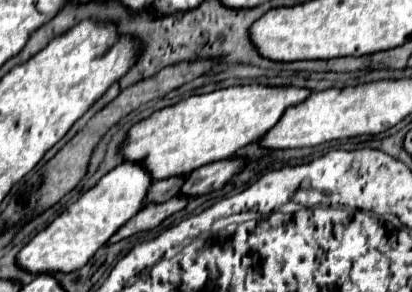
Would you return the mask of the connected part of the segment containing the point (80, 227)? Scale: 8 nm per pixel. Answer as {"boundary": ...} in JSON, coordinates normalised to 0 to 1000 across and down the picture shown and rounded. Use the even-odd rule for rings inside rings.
{"boundary":[[[299,555],[260,589],[221,651],[211,651],[187,692],[158,712],[109,788],[90,795],[66,842],[41,870],[41,911],[70,938],[138,938],[182,932],[201,918],[216,884],[342,712],[367,637],[357,582],[323,555]]]}

